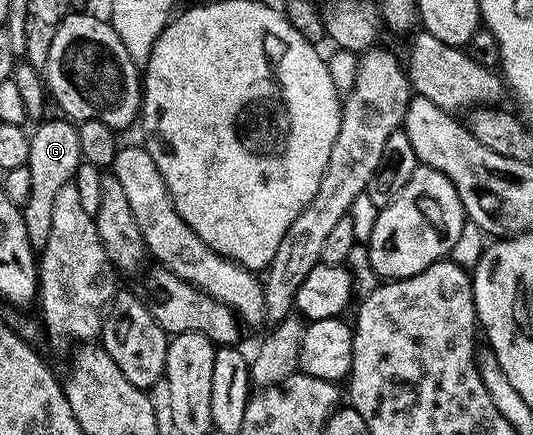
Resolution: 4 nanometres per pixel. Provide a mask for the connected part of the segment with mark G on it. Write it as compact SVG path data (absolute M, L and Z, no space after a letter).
M68 119L49 120L42 120L34 128L38 129L29 133L31 155L28 167L31 173L31 191L21 209L21 214L27 227L27 239L35 251L47 247L47 235L51 235L51 210L55 207L55 195L59 187L70 184L76 178L77 169L82 163L77 125Z

